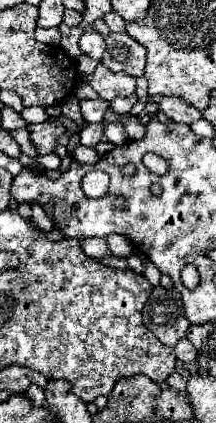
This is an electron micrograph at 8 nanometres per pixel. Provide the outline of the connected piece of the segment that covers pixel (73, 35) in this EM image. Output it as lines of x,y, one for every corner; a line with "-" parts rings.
65,23
59,25
59,31
61,31
61,41
59,41
59,45
69,53
69,57
79,59
79,57
81,57
81,51
79,51
79,37
81,37
83,31
79,31
77,27
67,27

